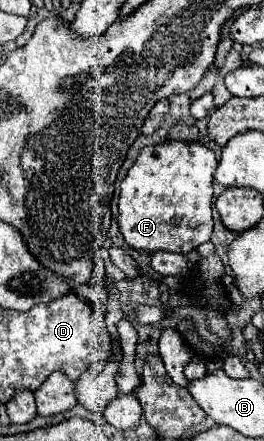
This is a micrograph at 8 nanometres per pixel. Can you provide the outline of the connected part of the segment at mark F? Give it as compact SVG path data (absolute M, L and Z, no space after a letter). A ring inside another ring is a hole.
M163 142L145 146L121 182L119 230L125 242L139 252L187 254L207 242L213 232L211 202L215 154L203 142Z

